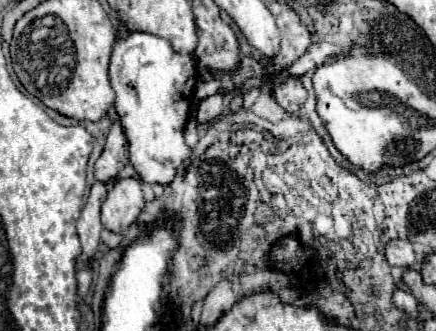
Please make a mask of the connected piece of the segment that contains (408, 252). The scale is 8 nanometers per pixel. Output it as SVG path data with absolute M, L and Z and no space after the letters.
M400 239L390 241L386 245L386 259L394 267L410 269L414 265L414 249L408 241L400 241Z

